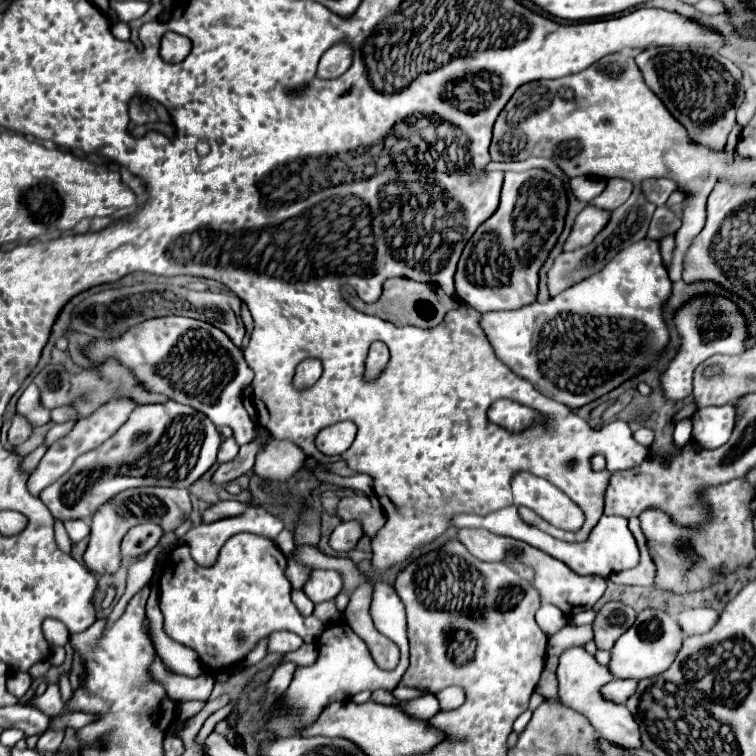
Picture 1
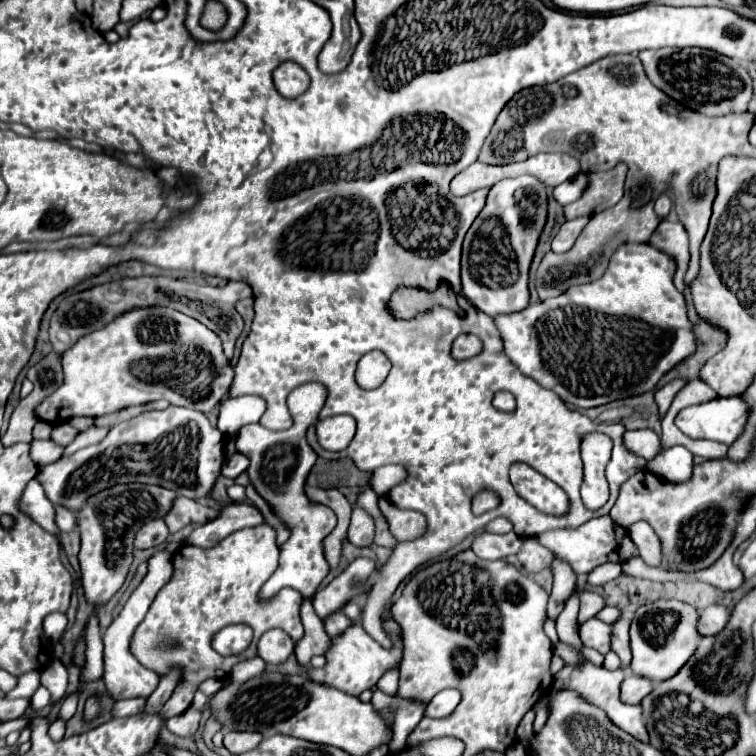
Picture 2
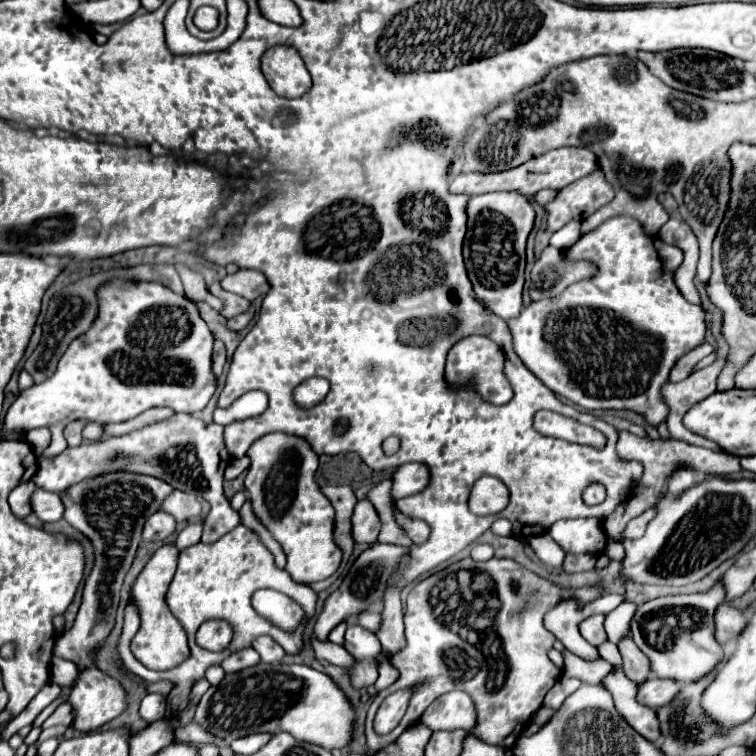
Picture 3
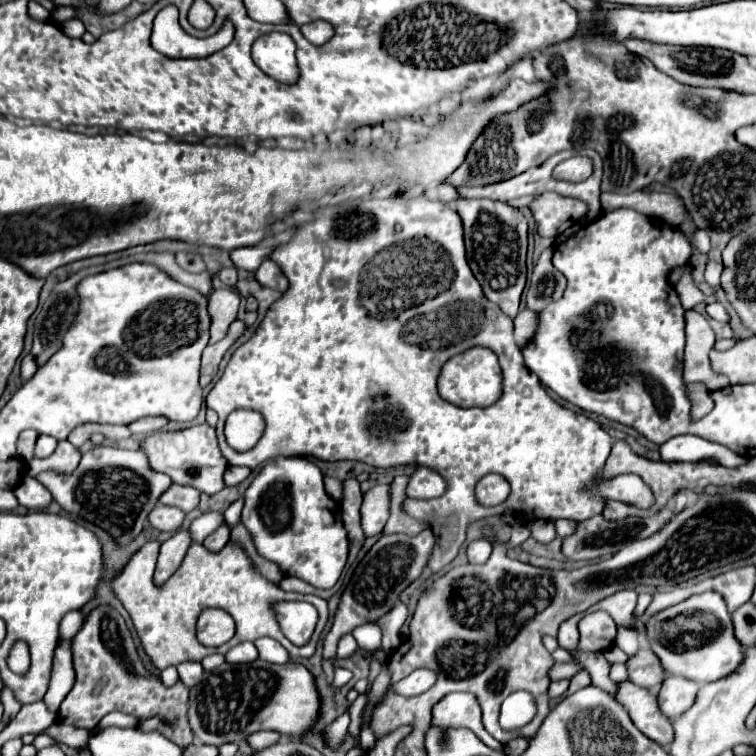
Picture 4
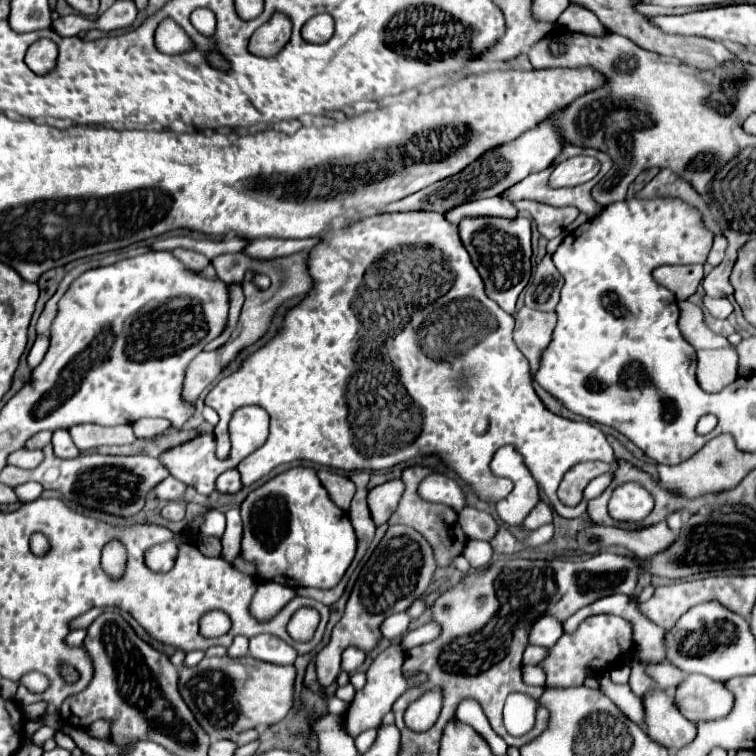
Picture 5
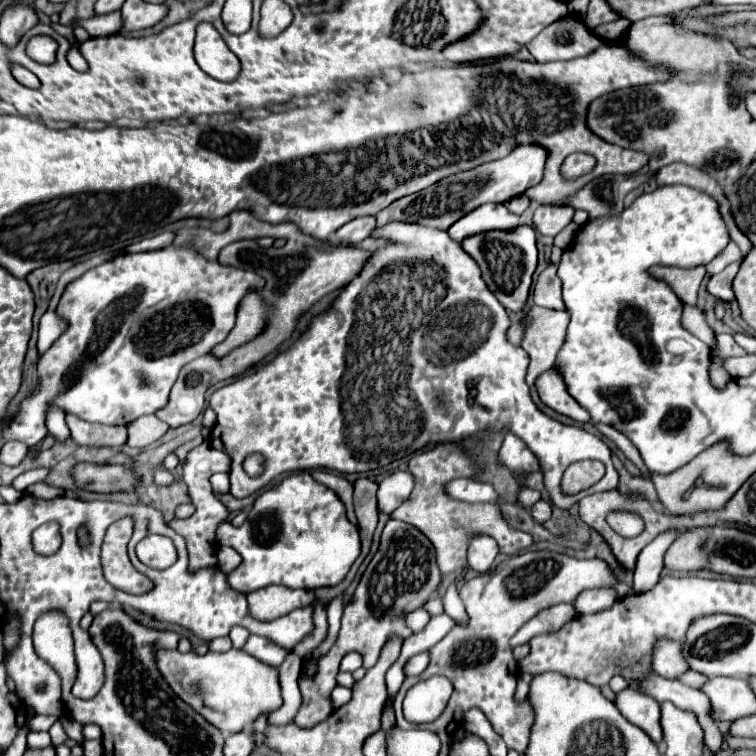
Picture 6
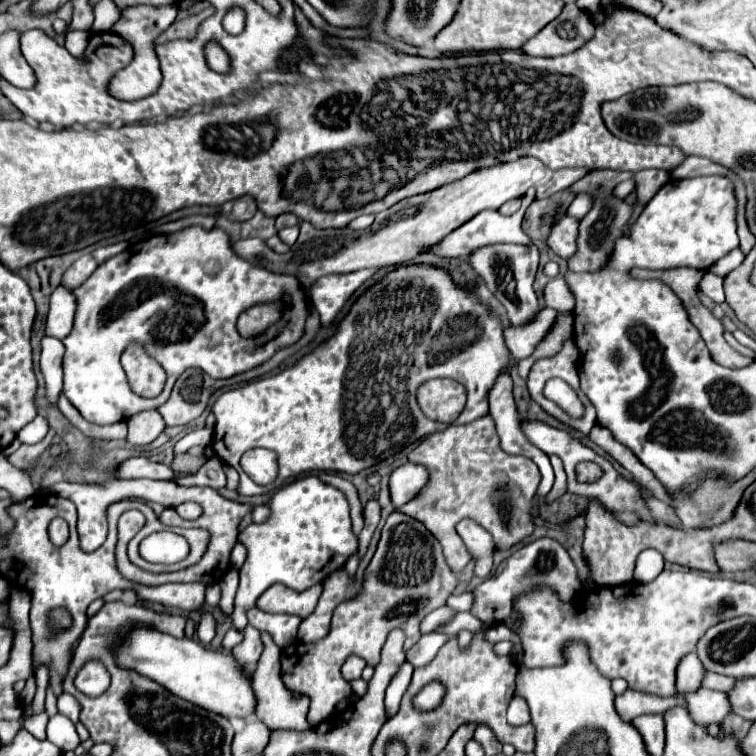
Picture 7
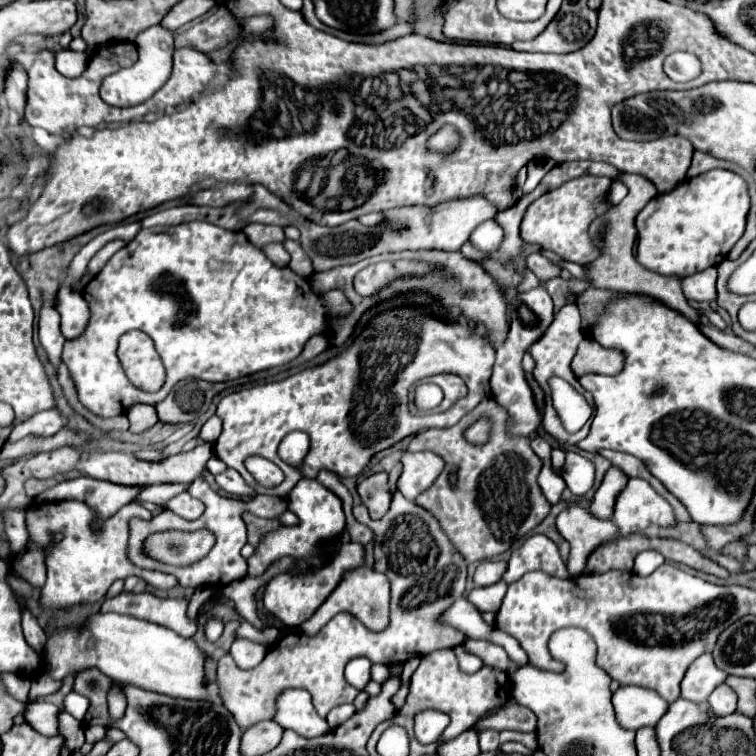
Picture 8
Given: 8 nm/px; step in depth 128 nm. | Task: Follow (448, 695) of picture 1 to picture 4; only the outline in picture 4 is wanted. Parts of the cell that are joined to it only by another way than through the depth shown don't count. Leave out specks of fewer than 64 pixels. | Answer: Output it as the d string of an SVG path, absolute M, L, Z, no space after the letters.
M452 692L438 700L432 708L432 726L436 728L470 728L486 746L494 750L504 750L500 742L496 742L482 726L482 712L476 696Z

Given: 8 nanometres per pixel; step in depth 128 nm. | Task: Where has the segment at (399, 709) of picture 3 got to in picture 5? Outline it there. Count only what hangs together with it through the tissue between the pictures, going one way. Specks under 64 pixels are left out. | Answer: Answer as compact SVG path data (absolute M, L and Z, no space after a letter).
M391 645L380 652L372 666L366 673L367 682L362 690L355 693L354 699L346 713L346 732L354 739L356 736L371 728L378 728L383 717L391 711L393 703L404 694L404 690L414 688L416 684L424 684L428 680L424 674L416 674L412 678L404 678L402 674L402 665L405 652L400 645Z

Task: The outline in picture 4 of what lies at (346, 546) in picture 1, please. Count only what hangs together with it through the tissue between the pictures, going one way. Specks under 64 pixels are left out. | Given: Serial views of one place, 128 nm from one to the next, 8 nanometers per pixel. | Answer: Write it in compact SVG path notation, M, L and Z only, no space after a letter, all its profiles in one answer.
M374 486L364 494L360 508L364 536L378 536L388 520L388 486Z

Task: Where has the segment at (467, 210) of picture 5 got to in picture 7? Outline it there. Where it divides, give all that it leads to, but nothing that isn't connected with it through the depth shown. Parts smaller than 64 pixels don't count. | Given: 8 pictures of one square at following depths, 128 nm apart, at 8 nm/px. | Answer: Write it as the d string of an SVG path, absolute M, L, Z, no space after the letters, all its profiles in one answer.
M530 188L524 198L522 198L521 209L511 216L504 216L498 210L492 212L480 212L476 214L472 220L468 220L468 224L462 224L460 228L456 228L452 234L448 234L440 244L432 246L432 248L426 248L426 254L434 254L434 256L440 256L440 258L466 258L472 250L480 248L480 246L486 246L486 244L496 244L496 242L512 242L512 244L528 244L524 240L530 240L524 232L522 232L522 221L526 211L526 206L530 206L530 202L534 200L534 190Z

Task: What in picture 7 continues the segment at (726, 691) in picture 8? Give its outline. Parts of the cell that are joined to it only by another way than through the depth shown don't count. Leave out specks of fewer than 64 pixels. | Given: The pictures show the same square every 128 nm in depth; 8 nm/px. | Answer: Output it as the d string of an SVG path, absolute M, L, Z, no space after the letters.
M698 688L696 692L676 692L676 696L686 700L686 708L692 720L702 728L708 728L710 724L720 724L720 720L730 712L724 692Z

